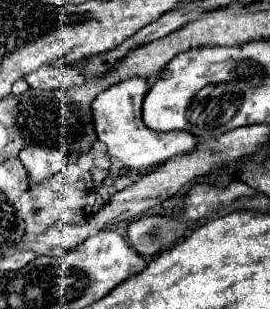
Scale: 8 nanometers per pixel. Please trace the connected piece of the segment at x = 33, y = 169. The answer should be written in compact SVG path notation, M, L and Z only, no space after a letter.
M25 147L19 159L27 169L31 187L35 183L43 183L45 179L51 179L53 175L57 175L67 167L65 155L51 147Z

